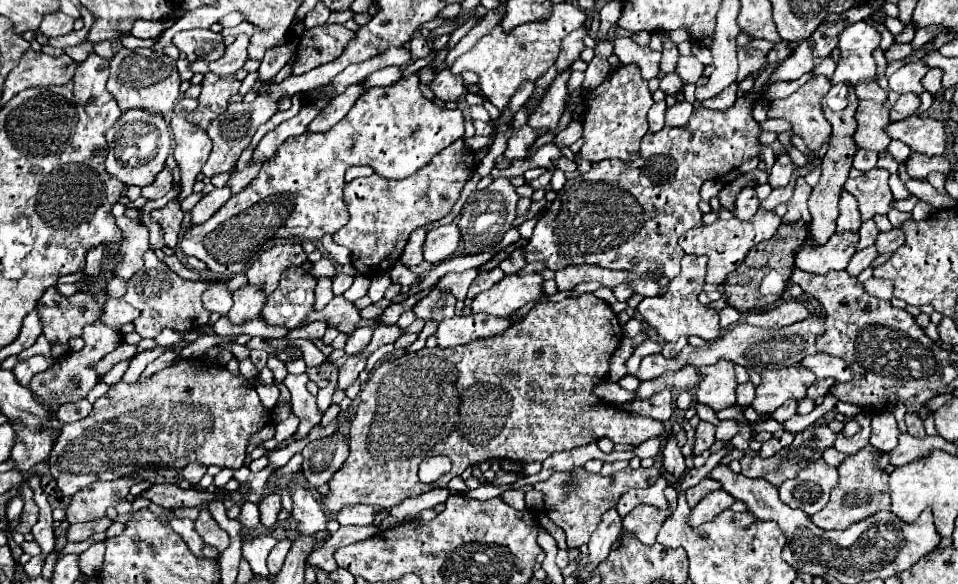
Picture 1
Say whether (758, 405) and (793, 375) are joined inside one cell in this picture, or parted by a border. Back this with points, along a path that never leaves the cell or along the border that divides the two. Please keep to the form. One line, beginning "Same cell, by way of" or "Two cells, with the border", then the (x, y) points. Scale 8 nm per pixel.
Same cell, by way of (775, 400)

